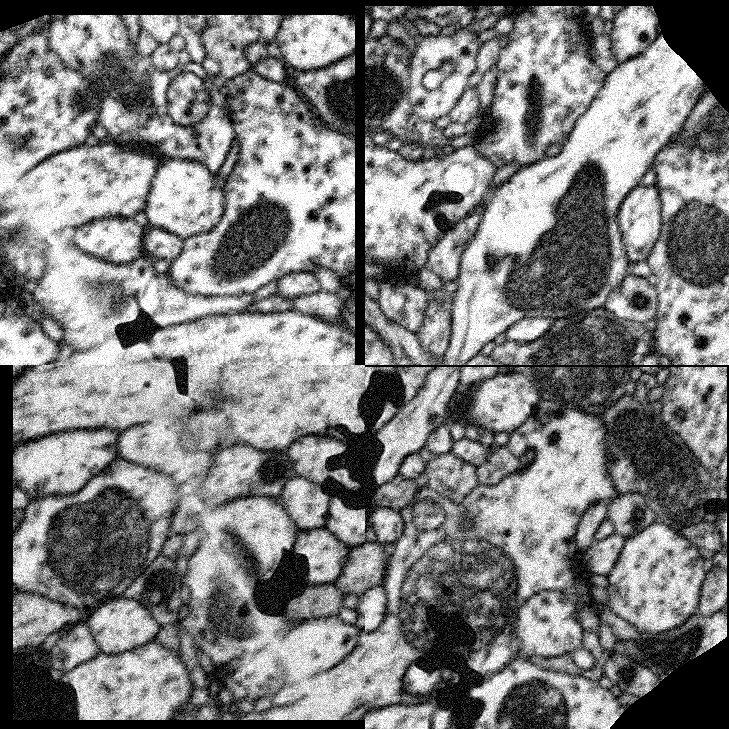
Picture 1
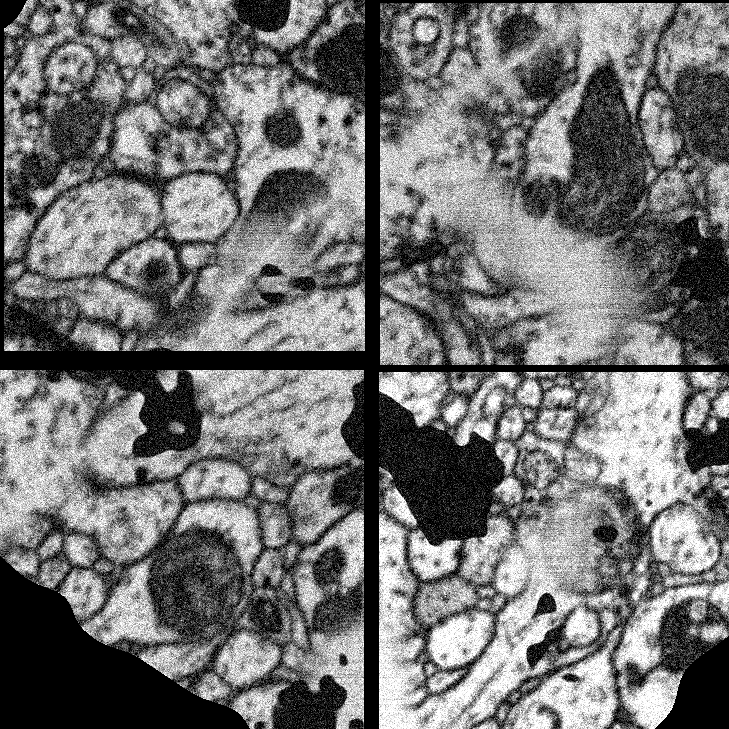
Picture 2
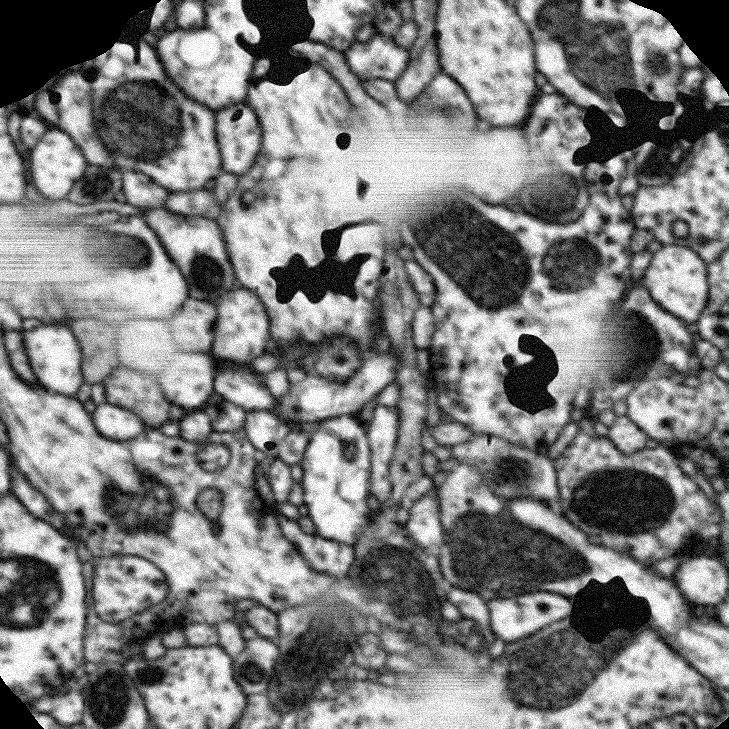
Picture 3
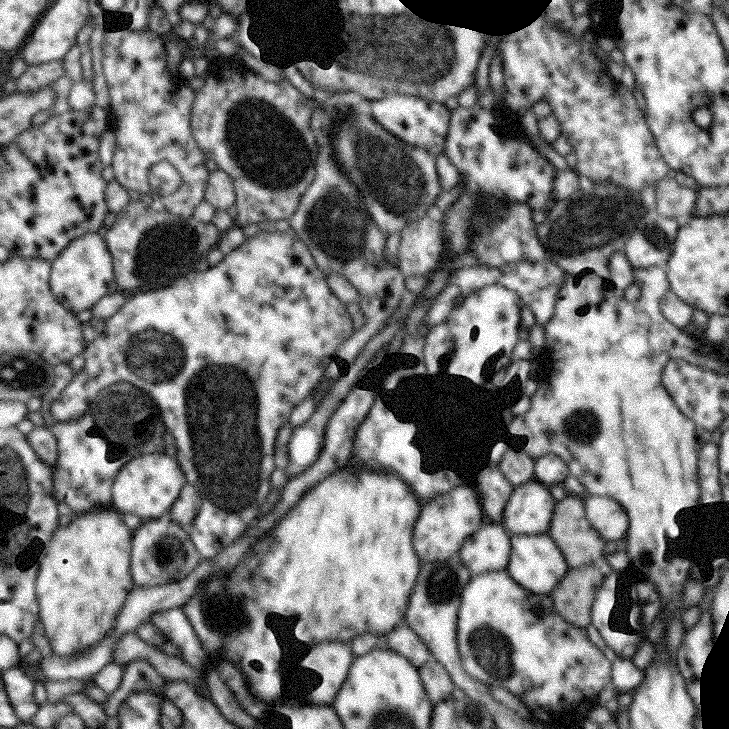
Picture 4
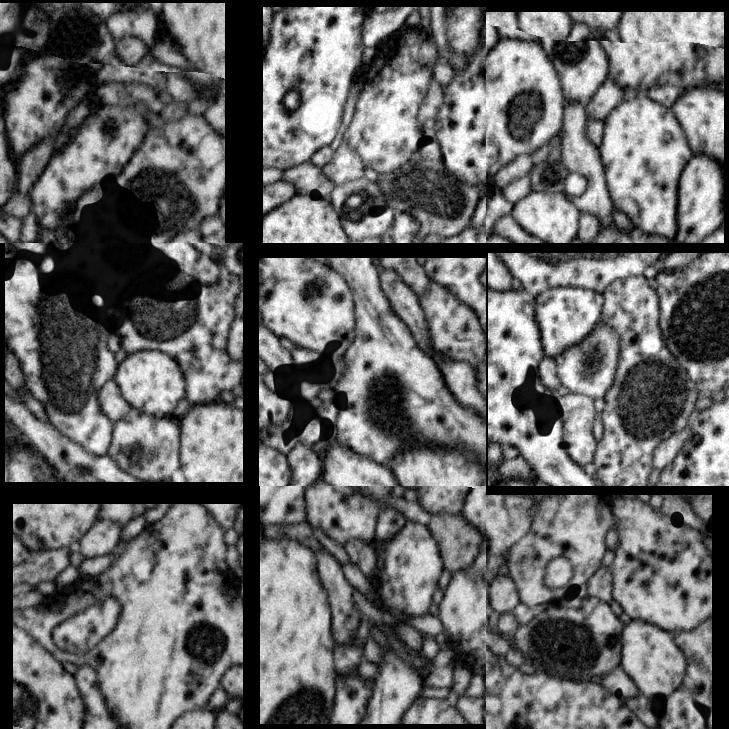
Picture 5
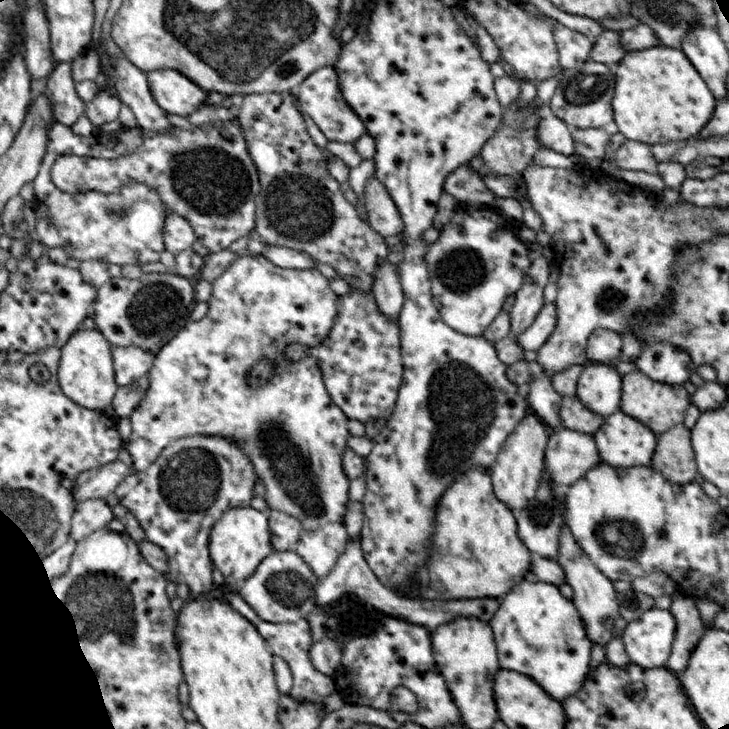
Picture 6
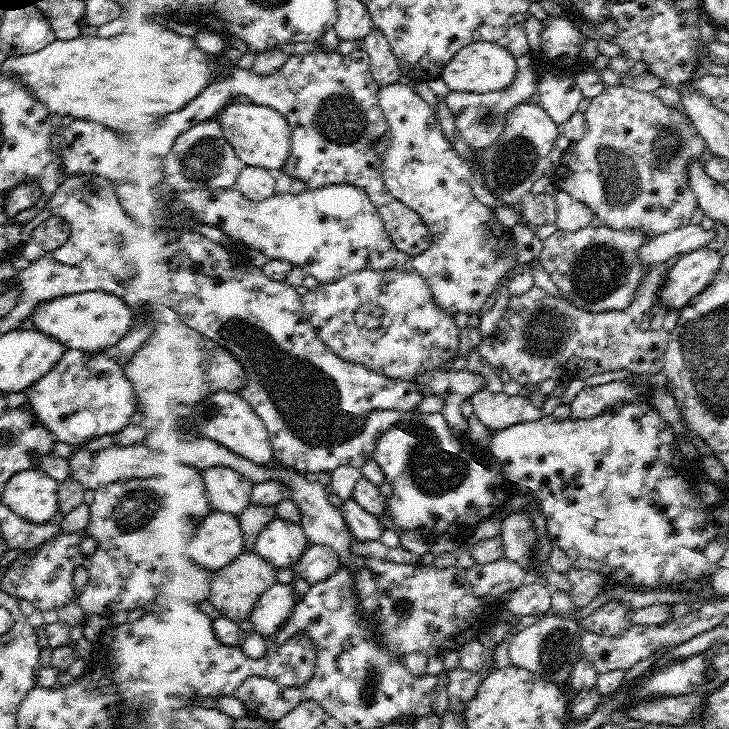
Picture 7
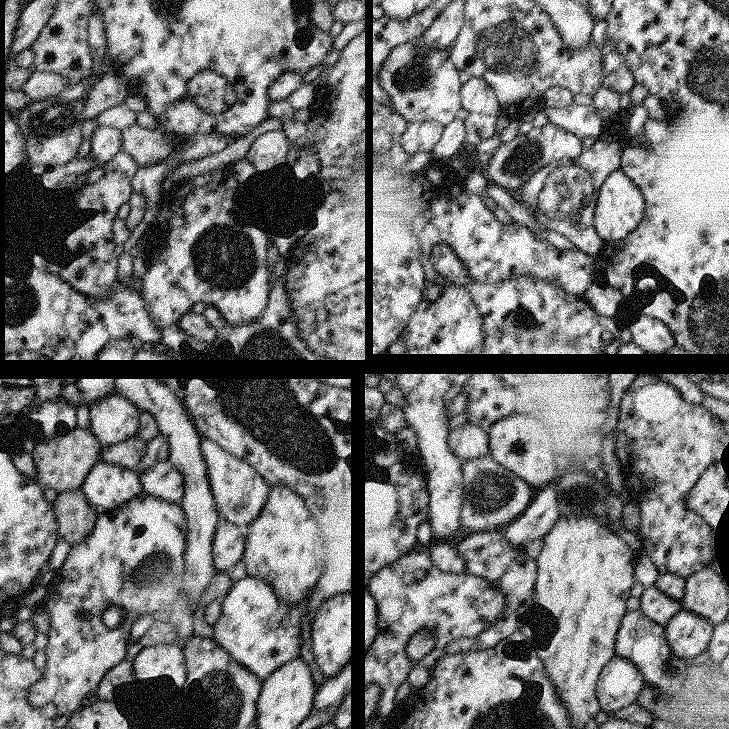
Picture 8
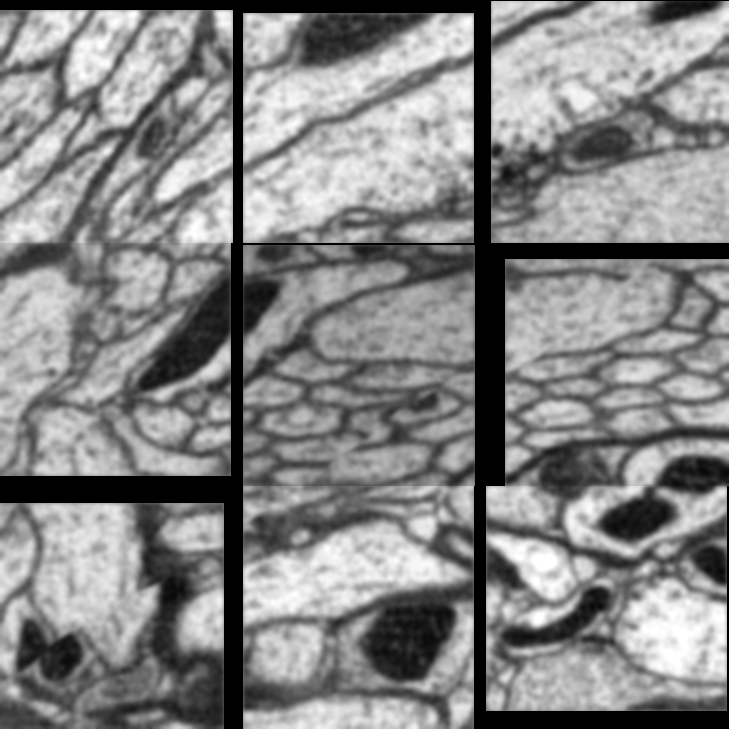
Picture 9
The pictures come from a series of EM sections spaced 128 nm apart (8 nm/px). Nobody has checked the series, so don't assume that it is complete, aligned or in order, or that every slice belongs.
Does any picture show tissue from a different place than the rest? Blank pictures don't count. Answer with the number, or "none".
9

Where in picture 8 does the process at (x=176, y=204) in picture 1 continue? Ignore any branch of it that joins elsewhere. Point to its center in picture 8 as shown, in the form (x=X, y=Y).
(x=520, y=444)

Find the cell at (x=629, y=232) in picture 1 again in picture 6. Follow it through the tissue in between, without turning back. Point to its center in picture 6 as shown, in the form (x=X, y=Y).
(x=319, y=96)

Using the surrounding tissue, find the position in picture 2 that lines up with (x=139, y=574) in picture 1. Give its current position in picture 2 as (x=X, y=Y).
(x=241, y=602)

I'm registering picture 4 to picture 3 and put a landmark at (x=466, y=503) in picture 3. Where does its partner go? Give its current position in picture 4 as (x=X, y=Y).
(x=384, y=237)

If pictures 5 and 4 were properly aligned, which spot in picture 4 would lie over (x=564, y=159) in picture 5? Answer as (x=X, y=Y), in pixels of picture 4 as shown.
(x=465, y=701)

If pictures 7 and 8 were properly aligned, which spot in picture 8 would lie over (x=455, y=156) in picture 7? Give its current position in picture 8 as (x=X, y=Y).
(x=530, y=221)

